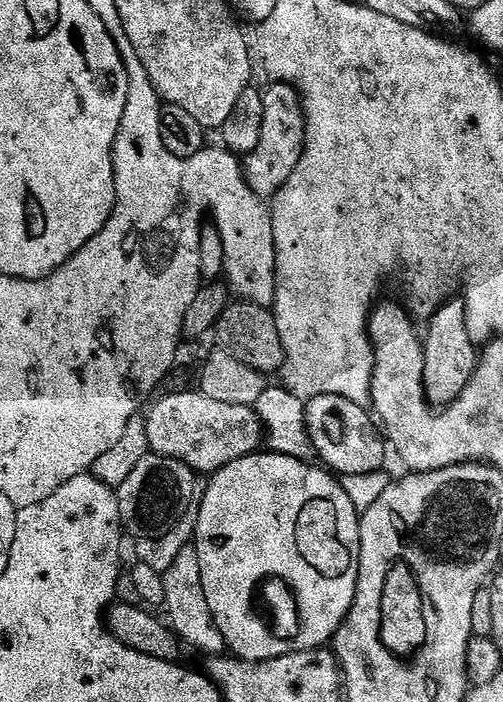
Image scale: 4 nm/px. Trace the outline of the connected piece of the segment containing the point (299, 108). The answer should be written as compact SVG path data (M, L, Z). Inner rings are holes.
M272 82L269 85L262 92L263 117L258 146L242 160L244 177L250 190L265 198L276 195L290 174L294 174L294 166L298 166L304 153L304 104L299 92L288 84Z

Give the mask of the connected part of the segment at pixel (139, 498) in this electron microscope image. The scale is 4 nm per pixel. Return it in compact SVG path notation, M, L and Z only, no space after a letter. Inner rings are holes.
M149 454L134 466L130 478L122 482L116 492L123 531L136 540L158 538L185 519L184 511L193 507L194 497L188 492L188 476L192 469L174 458Z

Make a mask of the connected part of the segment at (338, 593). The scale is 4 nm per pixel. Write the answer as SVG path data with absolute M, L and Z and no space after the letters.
M257 450L246 458L238 458L238 462L230 462L230 466L222 466L222 470L211 473L209 480L212 481L209 482L204 497L202 492L198 500L200 513L196 516L196 528L194 524L194 547L198 554L198 566L202 566L202 590L206 590L210 614L214 614L218 630L222 630L227 651L242 660L273 660L291 652L323 649L327 645L324 643L327 640L329 643L335 637L348 616L358 586L361 513L350 502L350 494L346 494L343 483L331 471L315 463L283 456L271 450Z

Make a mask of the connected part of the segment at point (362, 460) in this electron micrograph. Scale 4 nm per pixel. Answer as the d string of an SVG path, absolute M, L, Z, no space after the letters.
M322 394L311 397L305 403L304 417L306 430L310 434L312 451L318 460L320 456L319 463L325 469L345 477L379 472L385 467L386 440L377 421L373 419L365 405L350 402L350 398Z

